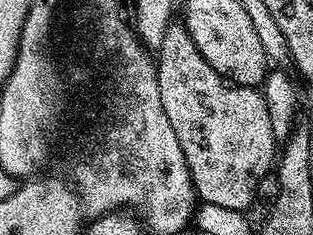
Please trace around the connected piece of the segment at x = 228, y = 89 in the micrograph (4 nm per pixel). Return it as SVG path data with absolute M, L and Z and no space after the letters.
M171 24L164 32L164 40L156 47L156 65L160 104L164 104L164 116L168 116L172 132L176 132L176 140L180 140L195 195L202 202L220 204L220 208L228 212L246 212L253 204L261 178L271 173L276 162L276 139L272 132L272 120L268 120L268 104L261 89L236 86L219 76L212 64L200 56L200 48L192 44L192 36L188 36L182 24Z

